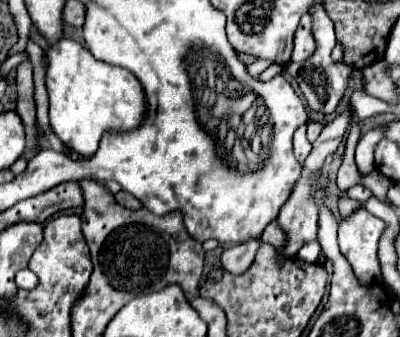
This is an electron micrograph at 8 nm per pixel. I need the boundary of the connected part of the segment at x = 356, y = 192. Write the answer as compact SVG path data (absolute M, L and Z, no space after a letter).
M353 186L353 188L349 188L349 190L347 190L347 196L349 196L349 198L359 200L361 204L365 204L365 202L373 196L373 192L371 192L369 188L365 188L365 186Z

